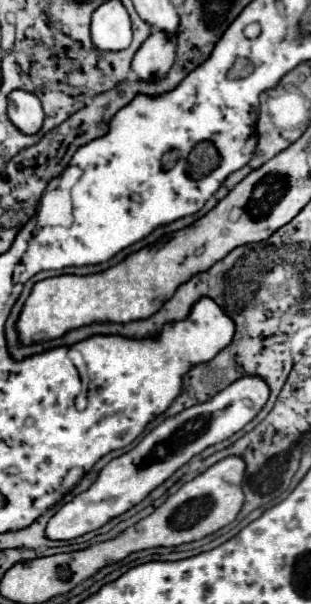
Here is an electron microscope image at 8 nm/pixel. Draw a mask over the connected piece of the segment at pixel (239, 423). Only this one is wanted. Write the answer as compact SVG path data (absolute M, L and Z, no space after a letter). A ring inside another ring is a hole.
M245 375L219 391L205 403L193 405L173 417L167 417L161 425L149 431L137 447L127 451L125 455L107 463L95 483L75 495L69 503L65 503L47 523L45 535L49 539L69 541L85 535L87 531L103 527L109 519L125 513L139 501L143 501L155 487L159 487L165 479L169 479L181 465L185 465L191 457L199 455L203 449L229 439L233 433L243 429L249 421L257 417L263 405L269 399L269 385L259 375Z

